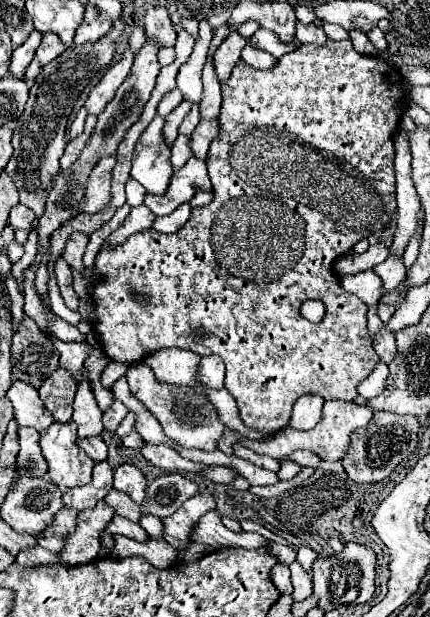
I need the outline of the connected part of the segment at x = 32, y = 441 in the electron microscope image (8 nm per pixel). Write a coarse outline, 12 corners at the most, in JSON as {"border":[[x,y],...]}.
{"border":[[19,428],[21,450],[17,472],[41,478],[47,462],[39,448],[39,432]]}

